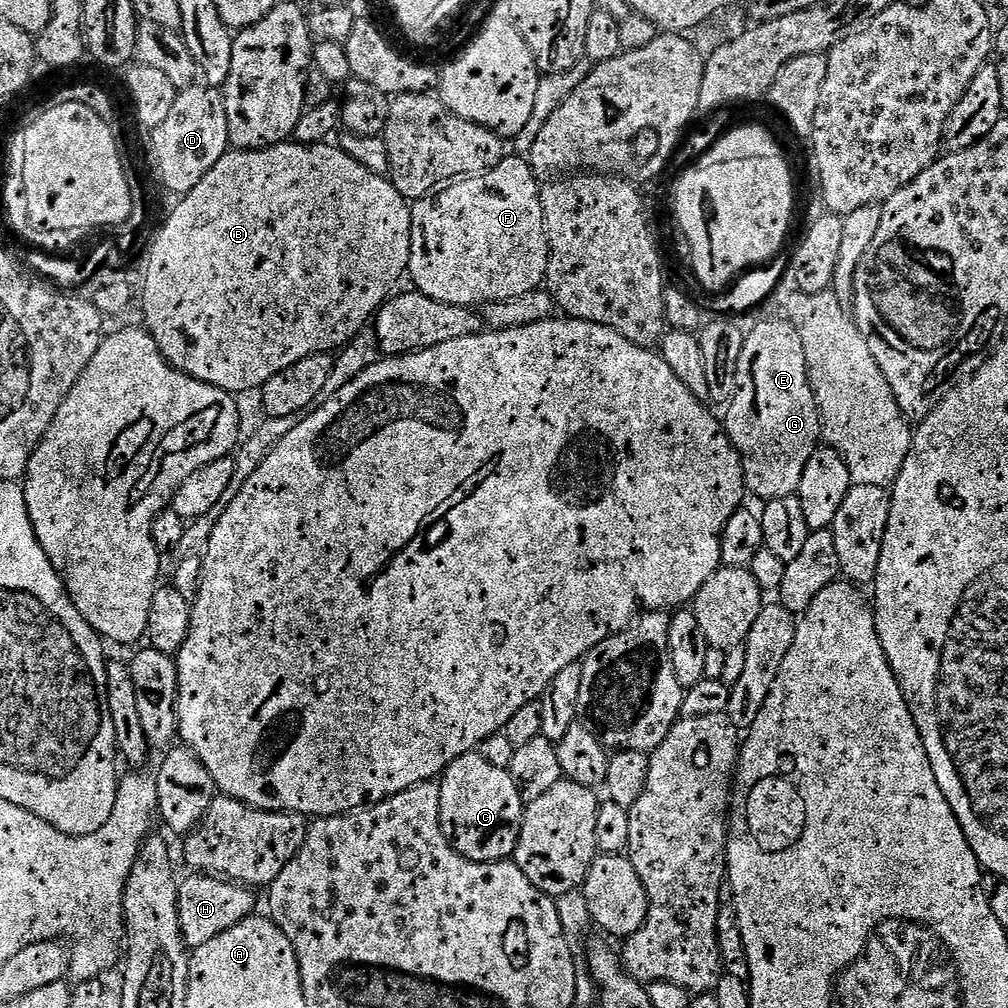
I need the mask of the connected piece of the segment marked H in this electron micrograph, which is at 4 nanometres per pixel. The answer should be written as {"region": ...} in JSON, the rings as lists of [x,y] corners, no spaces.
{"region":[[[188,874],[179,881],[180,897],[178,898],[178,914],[180,915],[180,933],[184,935],[184,943],[189,949],[210,942],[218,934],[238,926],[247,916],[257,911],[253,889],[225,880],[219,876],[207,874]]]}

